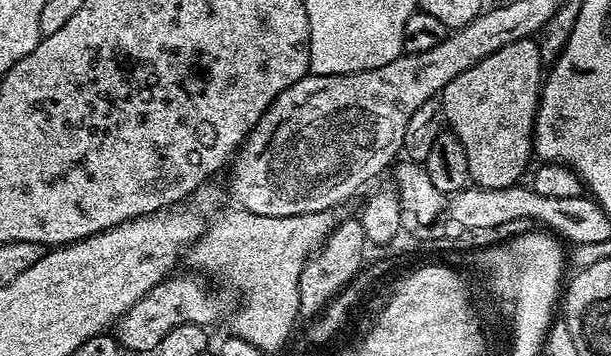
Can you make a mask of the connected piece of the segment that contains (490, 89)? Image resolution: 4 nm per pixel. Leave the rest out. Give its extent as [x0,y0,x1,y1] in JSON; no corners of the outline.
[439,37,543,189]

